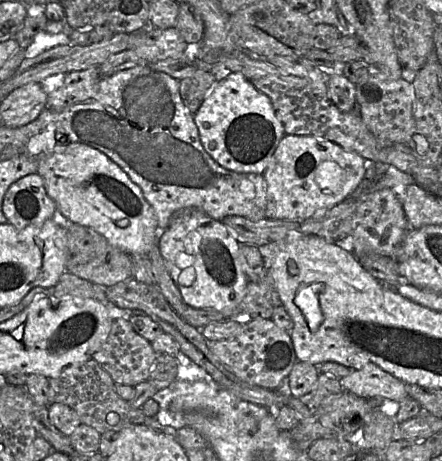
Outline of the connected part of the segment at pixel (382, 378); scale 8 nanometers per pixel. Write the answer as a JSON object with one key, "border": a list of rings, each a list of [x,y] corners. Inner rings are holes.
{"border":[[[369,363],[340,380],[342,390],[359,397],[400,402],[408,397],[406,383]]]}

